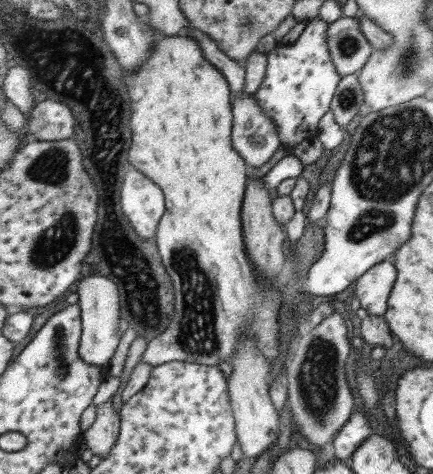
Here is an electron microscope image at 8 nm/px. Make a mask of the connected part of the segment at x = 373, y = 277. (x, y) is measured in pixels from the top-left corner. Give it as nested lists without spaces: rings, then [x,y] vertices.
[[[387,259],[356,281],[355,294],[367,315],[386,315],[397,277],[397,266],[393,259]]]

